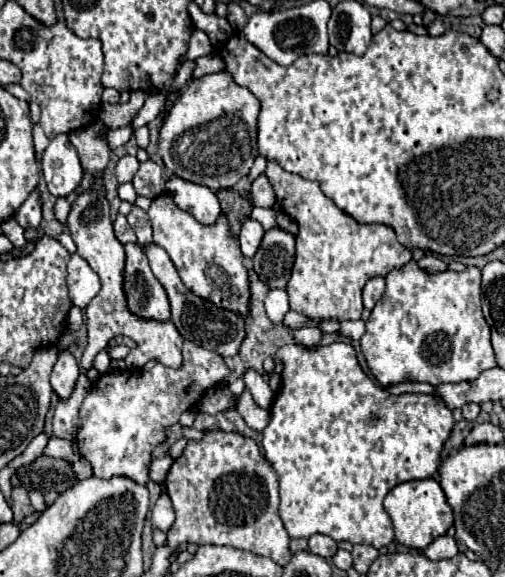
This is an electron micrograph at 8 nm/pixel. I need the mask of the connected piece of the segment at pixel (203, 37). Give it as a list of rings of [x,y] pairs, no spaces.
[[[195,30],[195,32],[191,34],[189,52],[187,52],[187,56],[185,56],[183,60],[195,60],[195,58],[199,58],[199,56],[207,56],[211,50],[213,50],[213,46],[211,46],[207,34],[205,34],[203,30]]]

